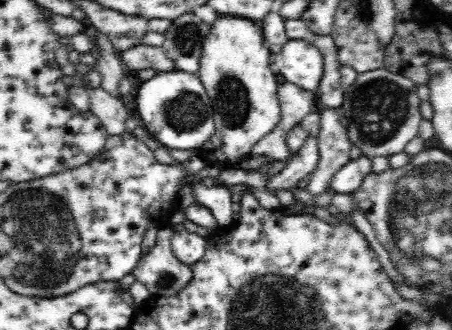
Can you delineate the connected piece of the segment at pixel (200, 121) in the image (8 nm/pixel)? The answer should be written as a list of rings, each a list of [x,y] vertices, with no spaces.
[[[170,71],[170,73],[158,73],[156,77],[142,81],[138,93],[136,93],[136,111],[144,123],[144,131],[152,135],[156,141],[160,141],[166,149],[200,149],[214,129],[214,107],[208,99],[204,85],[198,75],[186,73],[186,71]]]

